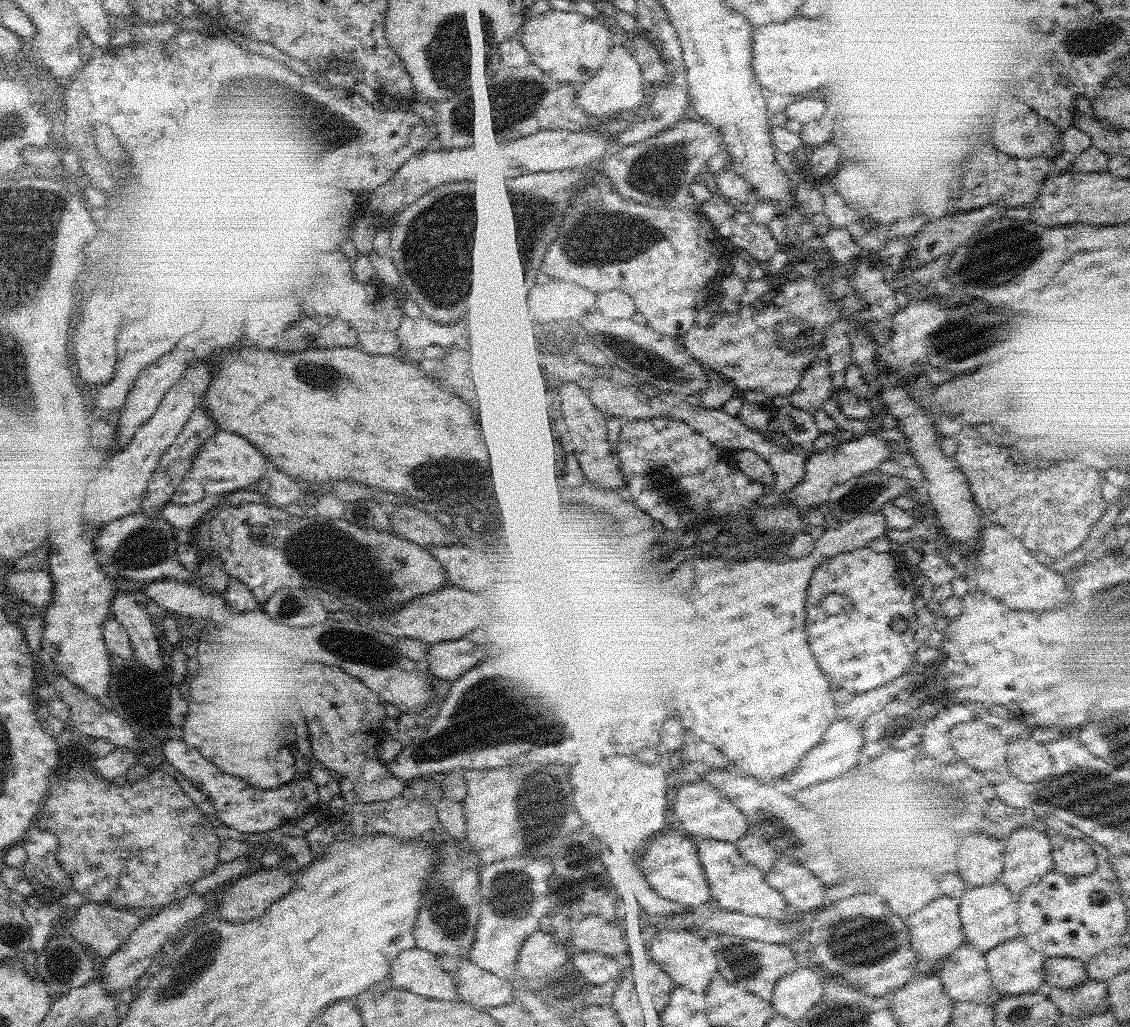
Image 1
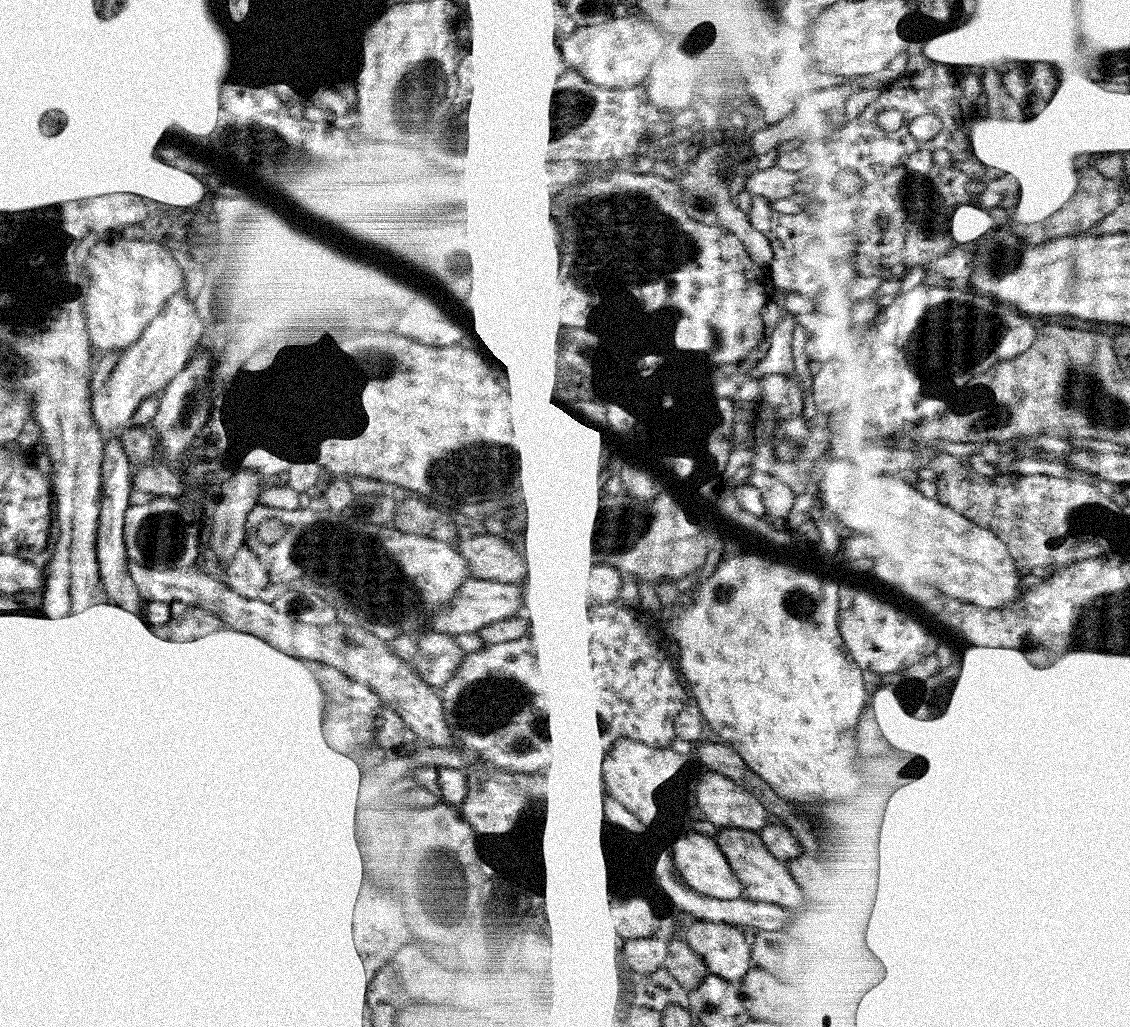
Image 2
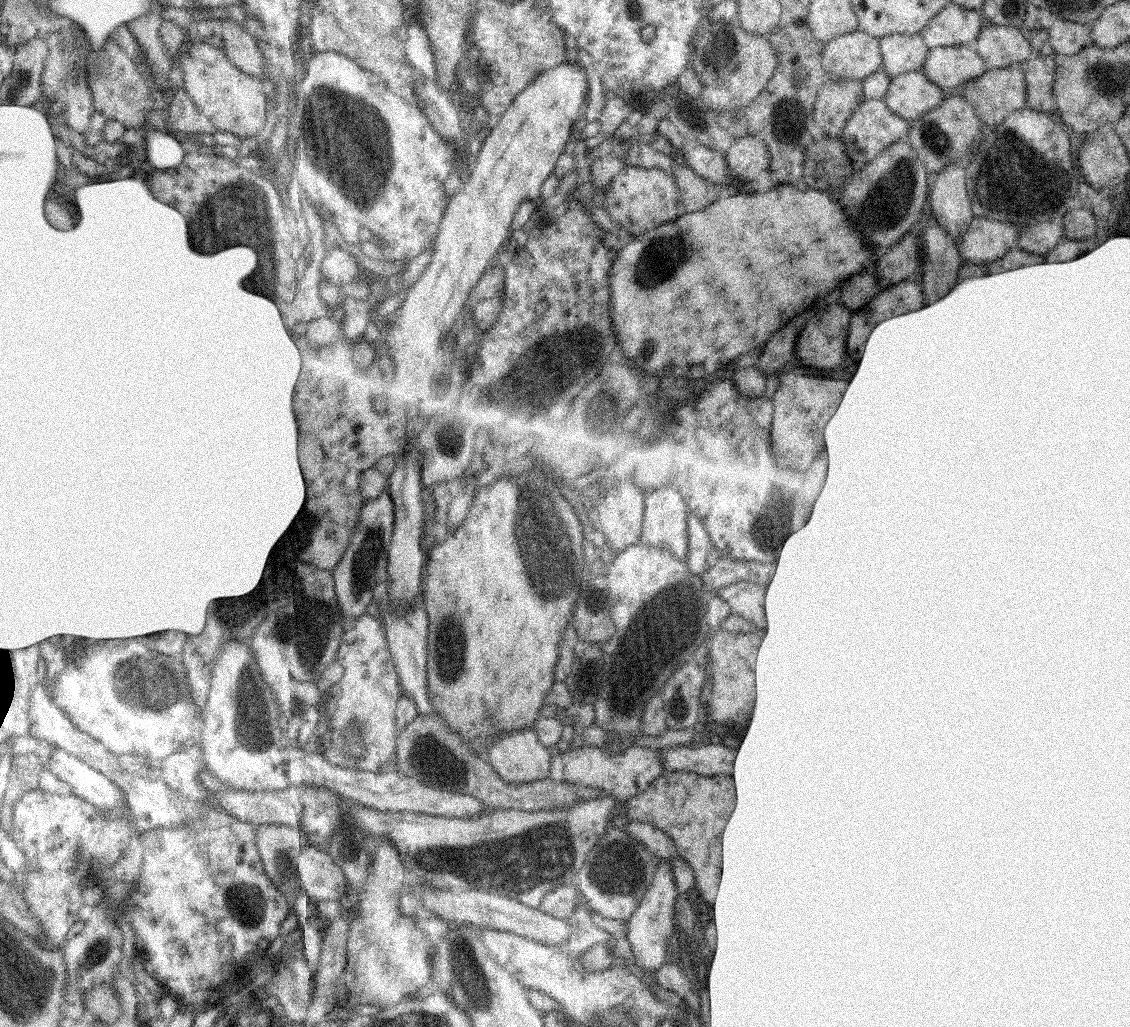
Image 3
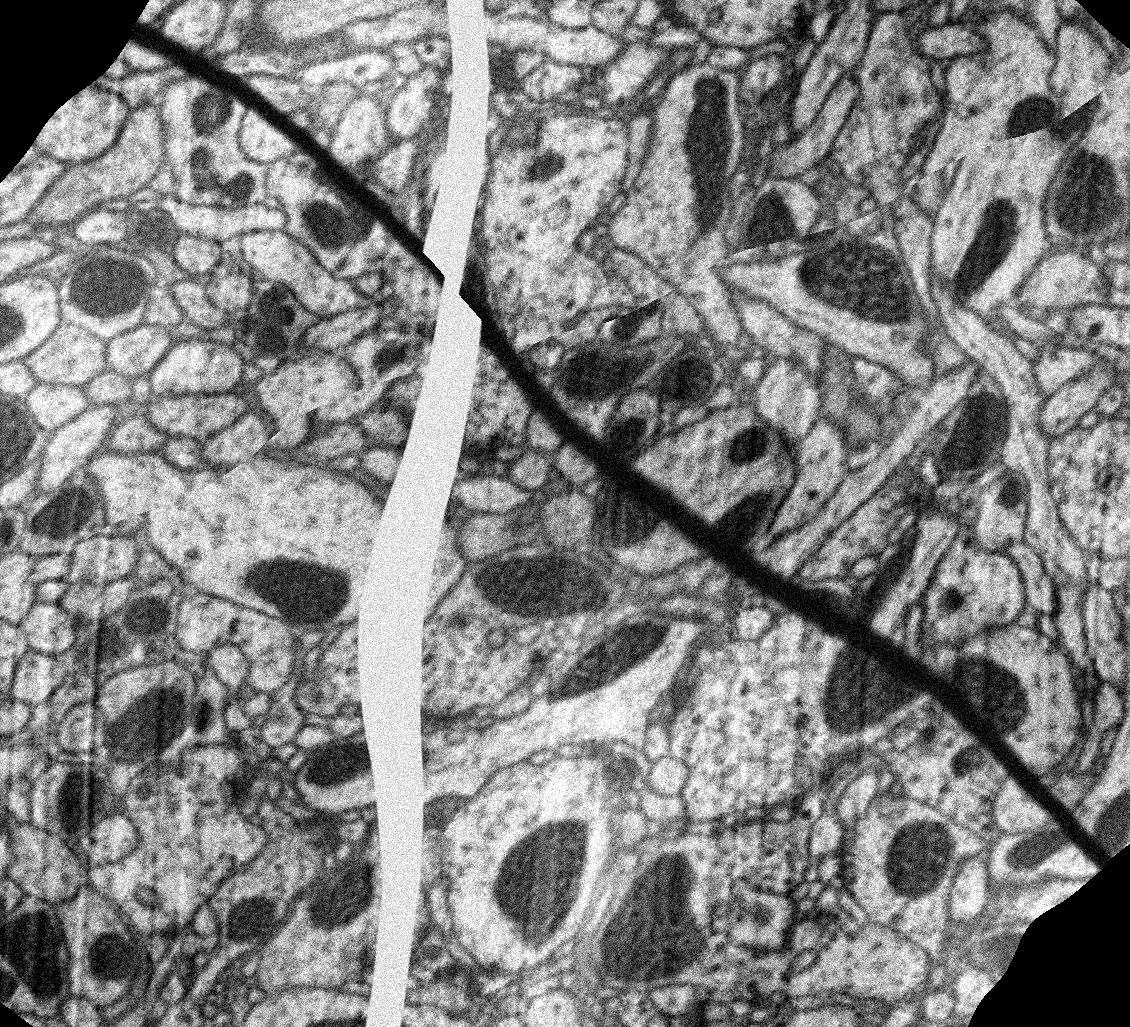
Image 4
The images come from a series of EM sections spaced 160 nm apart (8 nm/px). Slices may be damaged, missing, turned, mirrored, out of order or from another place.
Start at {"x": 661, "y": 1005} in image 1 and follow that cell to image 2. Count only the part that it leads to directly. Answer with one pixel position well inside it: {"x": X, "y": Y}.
{"x": 691, "y": 970}

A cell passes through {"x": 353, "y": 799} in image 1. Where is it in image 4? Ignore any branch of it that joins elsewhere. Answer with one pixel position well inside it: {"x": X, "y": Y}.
{"x": 539, "y": 202}

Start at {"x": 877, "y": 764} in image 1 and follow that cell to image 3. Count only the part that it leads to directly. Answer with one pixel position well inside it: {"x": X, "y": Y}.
{"x": 749, "y": 157}

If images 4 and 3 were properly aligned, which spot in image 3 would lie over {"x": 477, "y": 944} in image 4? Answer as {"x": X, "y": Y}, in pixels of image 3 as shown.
{"x": 352, "y": 74}

